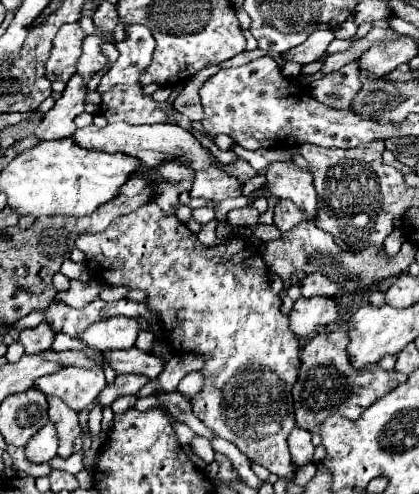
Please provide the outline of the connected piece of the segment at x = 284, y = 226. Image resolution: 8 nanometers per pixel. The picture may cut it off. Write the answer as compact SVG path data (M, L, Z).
M279 200L275 206L275 216L273 222L281 232L291 230L293 226L297 226L299 222L303 222L307 216L291 202L291 200Z

